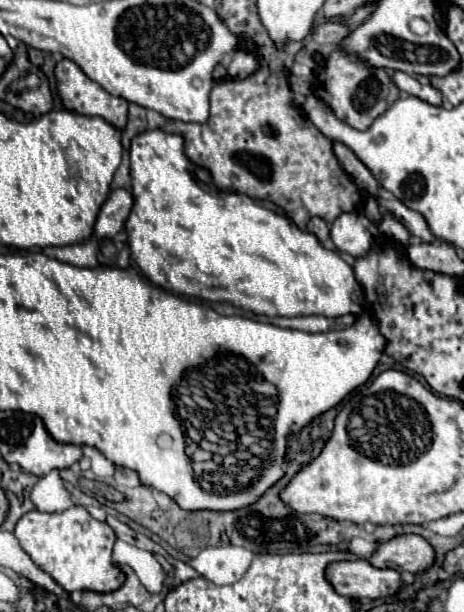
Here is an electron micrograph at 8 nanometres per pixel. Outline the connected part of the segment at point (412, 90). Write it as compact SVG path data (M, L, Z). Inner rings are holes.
M394 71L390 75L390 79L396 83L396 87L404 93L408 93L409 99L421 99L423 98L432 88L432 85L422 85L418 79L402 73L402 71Z

